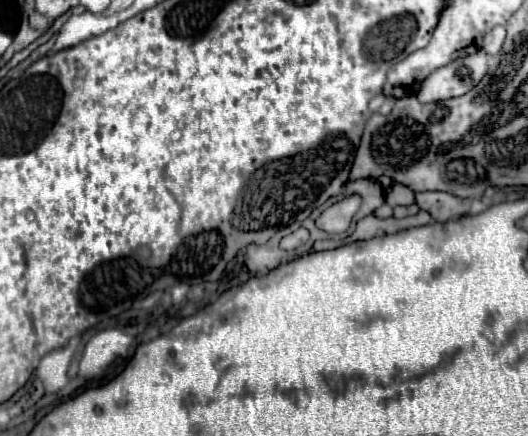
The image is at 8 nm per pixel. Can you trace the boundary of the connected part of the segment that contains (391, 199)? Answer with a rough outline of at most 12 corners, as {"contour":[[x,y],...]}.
{"contour":[[395,183],[391,193],[387,193],[387,203],[413,205],[415,191],[407,185]]}

